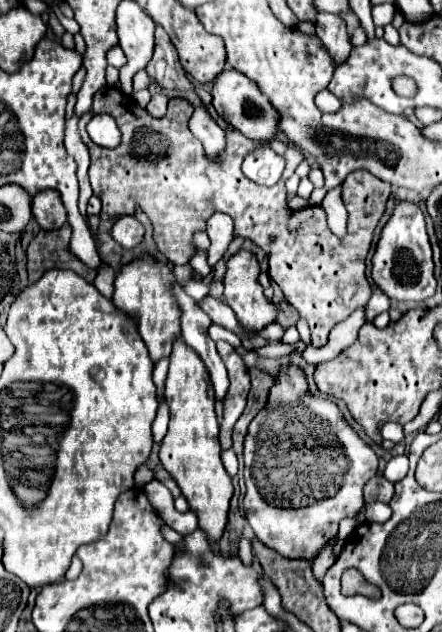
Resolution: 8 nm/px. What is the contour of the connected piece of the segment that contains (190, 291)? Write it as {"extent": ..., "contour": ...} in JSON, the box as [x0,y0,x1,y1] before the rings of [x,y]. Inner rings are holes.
{"extent":[180,267,214,302],"contour":[[[212,267],[210,273],[202,281],[192,281],[192,279],[186,279],[184,283],[180,283],[180,287],[182,287],[189,296],[198,302],[208,295],[214,271],[214,267]]]}

